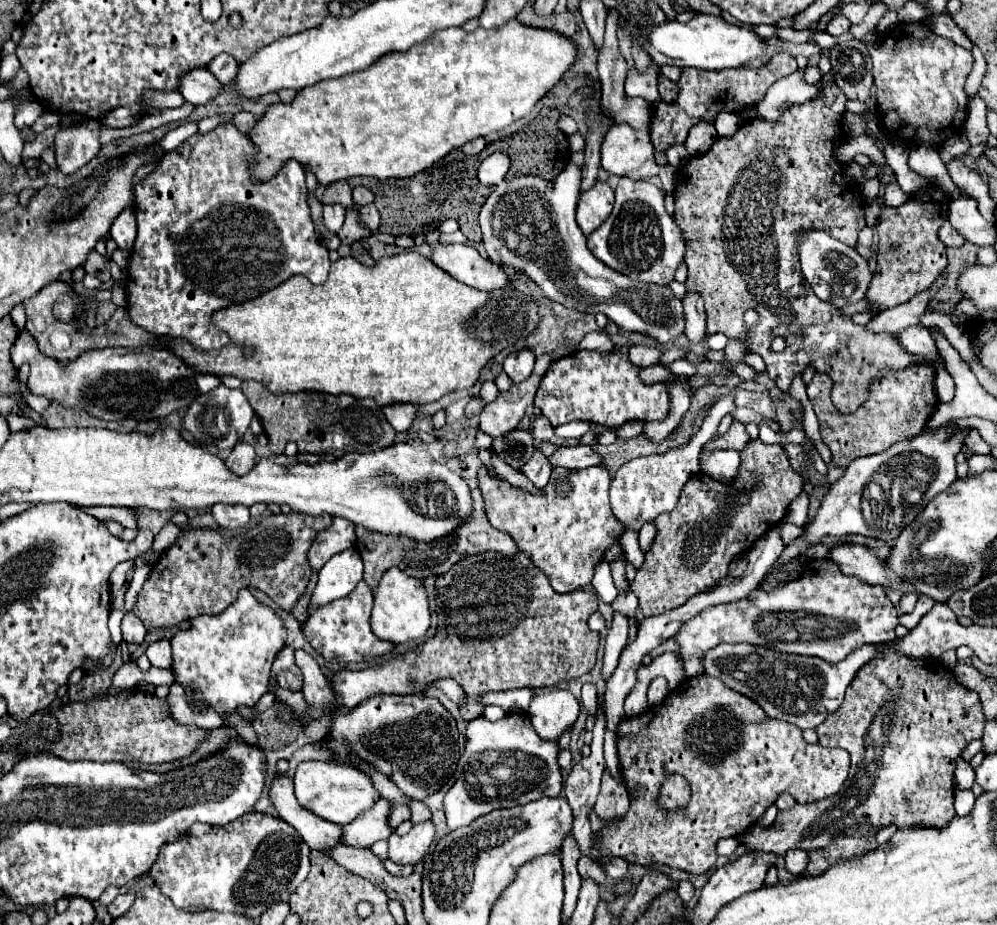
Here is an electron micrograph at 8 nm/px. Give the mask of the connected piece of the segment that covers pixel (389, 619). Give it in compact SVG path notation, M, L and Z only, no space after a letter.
M389 568L381 578L381 584L375 590L375 606L371 614L371 630L377 638L403 644L407 640L415 640L427 634L431 626L431 612L429 612L429 598L421 580L407 576L399 568Z

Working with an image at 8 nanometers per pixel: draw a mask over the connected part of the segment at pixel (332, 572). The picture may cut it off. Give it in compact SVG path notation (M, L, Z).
M355 548L343 550L329 558L319 570L319 582L308 606L308 615L319 606L347 596L363 578L363 562Z

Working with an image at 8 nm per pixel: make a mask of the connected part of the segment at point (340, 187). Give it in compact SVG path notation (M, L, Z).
M339 180L339 182L333 182L325 188L323 192L323 198L321 198L323 204L329 204L329 202L339 202L343 204L345 208L353 208L353 200L351 200L351 188L345 180Z

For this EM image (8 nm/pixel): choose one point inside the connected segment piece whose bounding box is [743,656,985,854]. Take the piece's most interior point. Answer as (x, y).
(904, 722)

